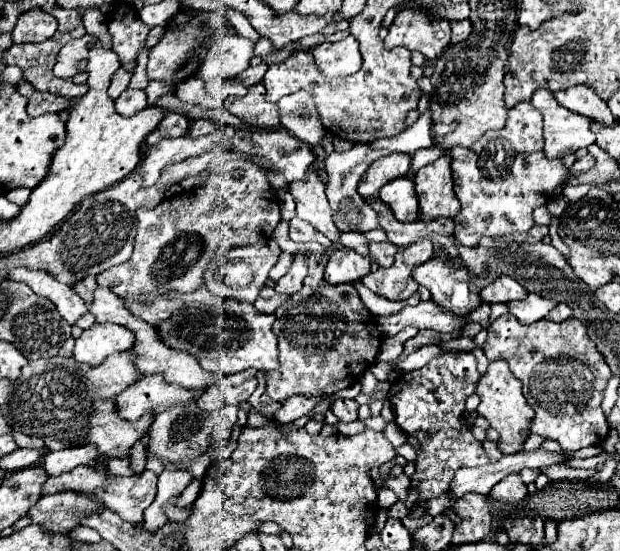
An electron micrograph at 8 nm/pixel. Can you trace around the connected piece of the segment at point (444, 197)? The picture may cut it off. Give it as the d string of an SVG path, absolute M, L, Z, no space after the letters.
M442 155L434 163L422 167L414 175L418 213L422 221L432 221L438 217L454 219L458 215L458 201L452 191L450 155Z

